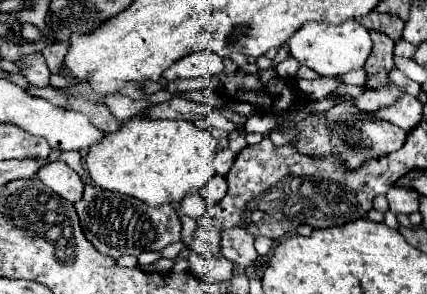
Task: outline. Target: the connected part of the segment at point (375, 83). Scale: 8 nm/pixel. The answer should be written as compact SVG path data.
M372 31L370 37L374 45L368 55L368 61L364 63L364 71L366 71L364 89L380 89L392 85L388 73L394 69L394 55L392 55L394 41L390 41L386 35L380 35L376 31Z

